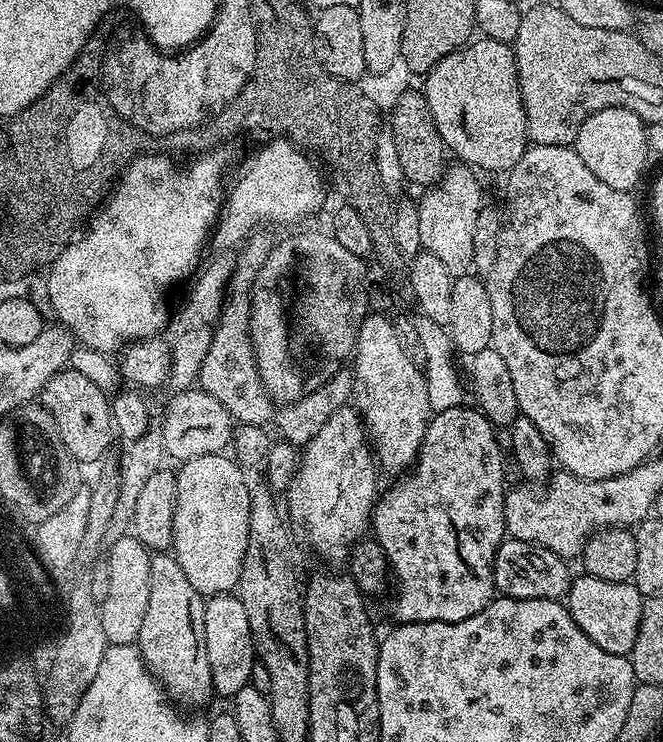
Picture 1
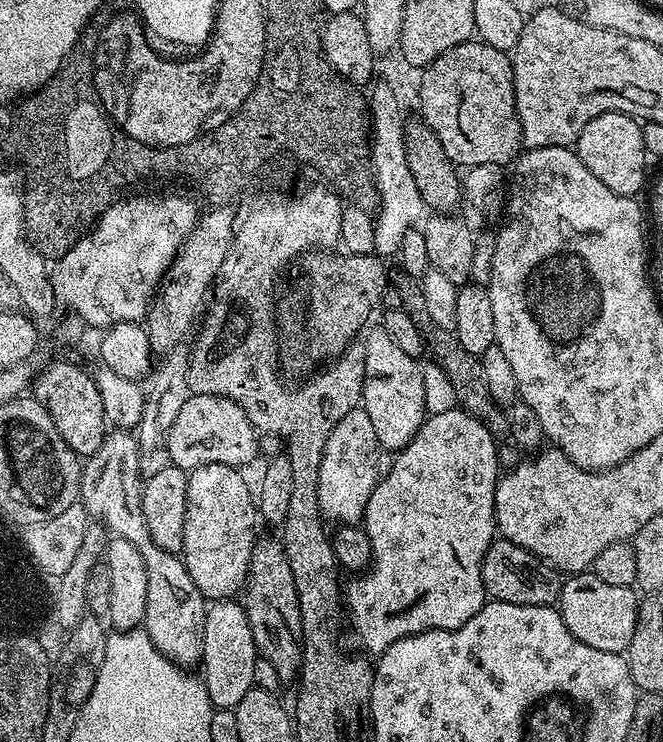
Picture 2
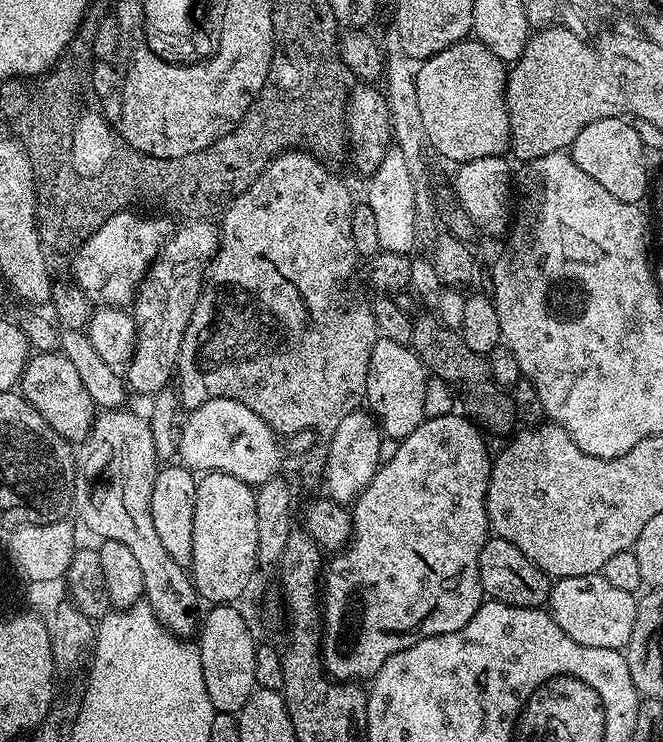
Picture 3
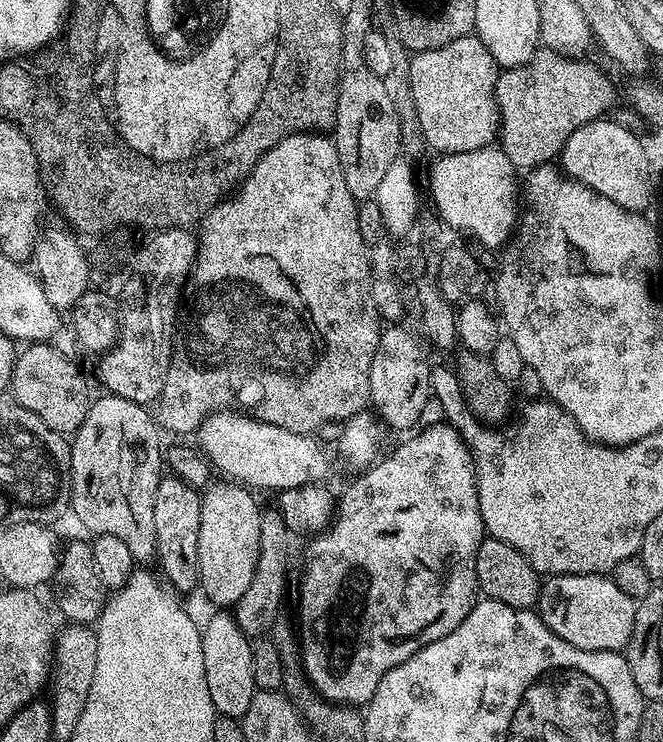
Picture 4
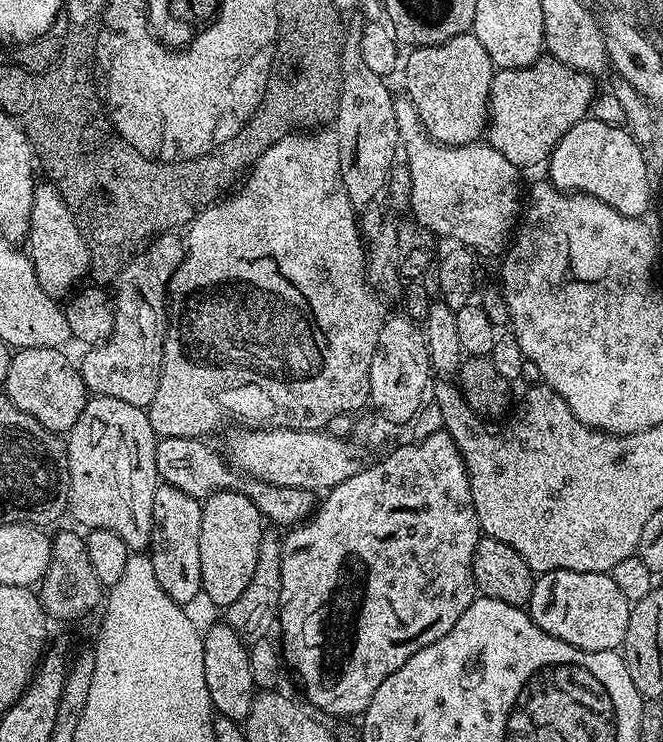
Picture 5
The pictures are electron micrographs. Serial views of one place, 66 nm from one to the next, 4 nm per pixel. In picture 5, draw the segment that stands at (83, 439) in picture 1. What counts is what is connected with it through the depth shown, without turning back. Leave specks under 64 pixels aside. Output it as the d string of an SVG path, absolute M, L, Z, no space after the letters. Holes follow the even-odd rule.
M21 348L13 351L6 382L2 385L3 395L7 396L10 402L14 402L14 406L18 406L18 410L30 414L30 418L34 418L39 424L46 426L46 430L57 434L67 434L71 430L74 422L78 422L82 410L90 399L88 387L84 385L79 367L74 360L72 364L71 358L66 353L67 351L59 348Z

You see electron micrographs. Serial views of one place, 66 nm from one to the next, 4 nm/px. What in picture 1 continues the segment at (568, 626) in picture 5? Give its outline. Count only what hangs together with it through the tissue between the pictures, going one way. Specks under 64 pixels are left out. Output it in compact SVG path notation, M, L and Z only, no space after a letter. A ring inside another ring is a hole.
M580 574L568 587L566 607L574 618L574 622L594 646L602 646L615 656L628 656L634 647L634 638L638 638L638 626L642 622L642 610L645 597L641 596L635 583L606 582L602 578L594 578Z

